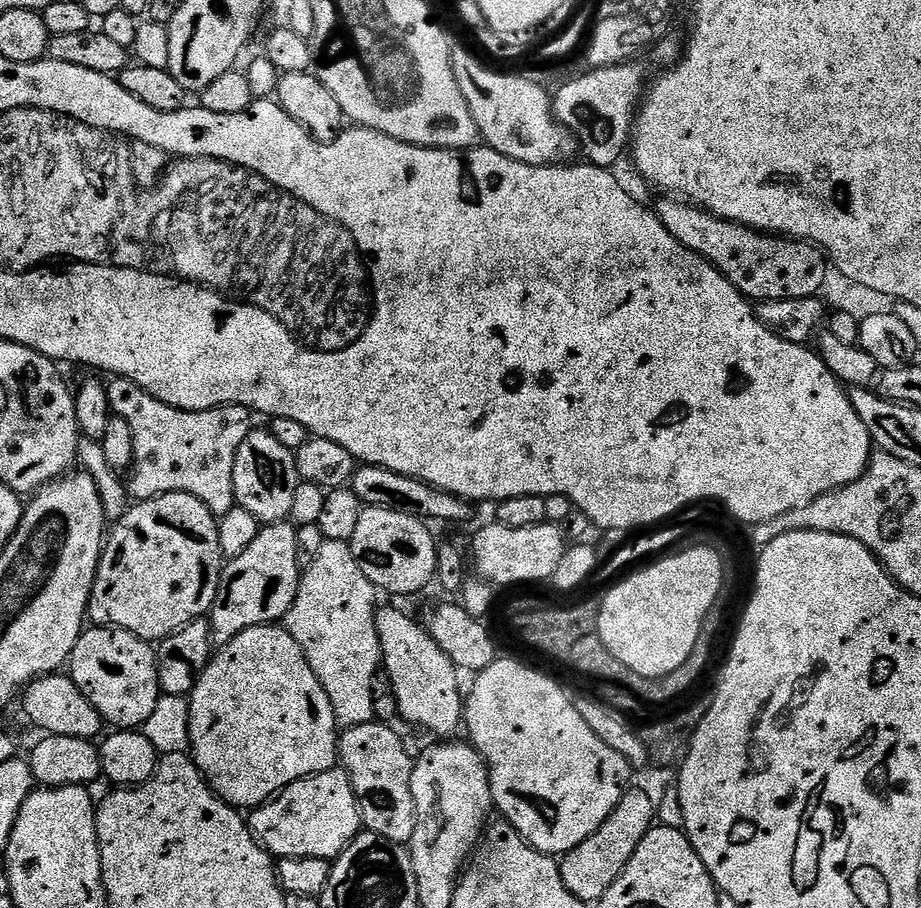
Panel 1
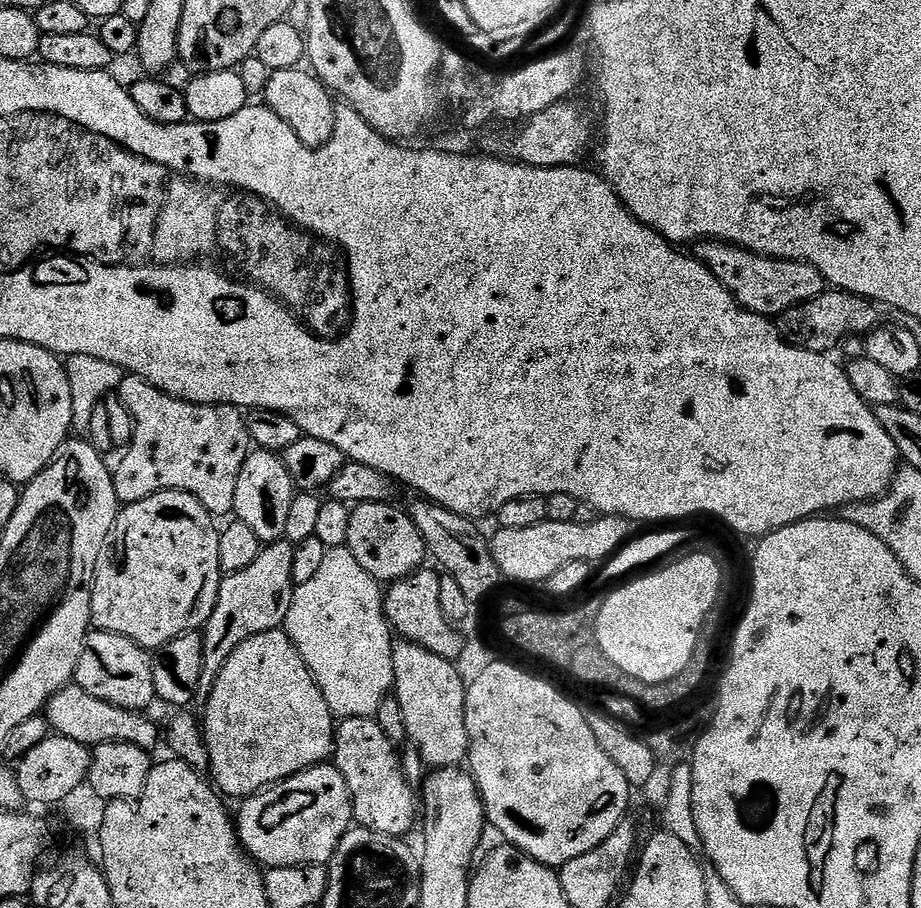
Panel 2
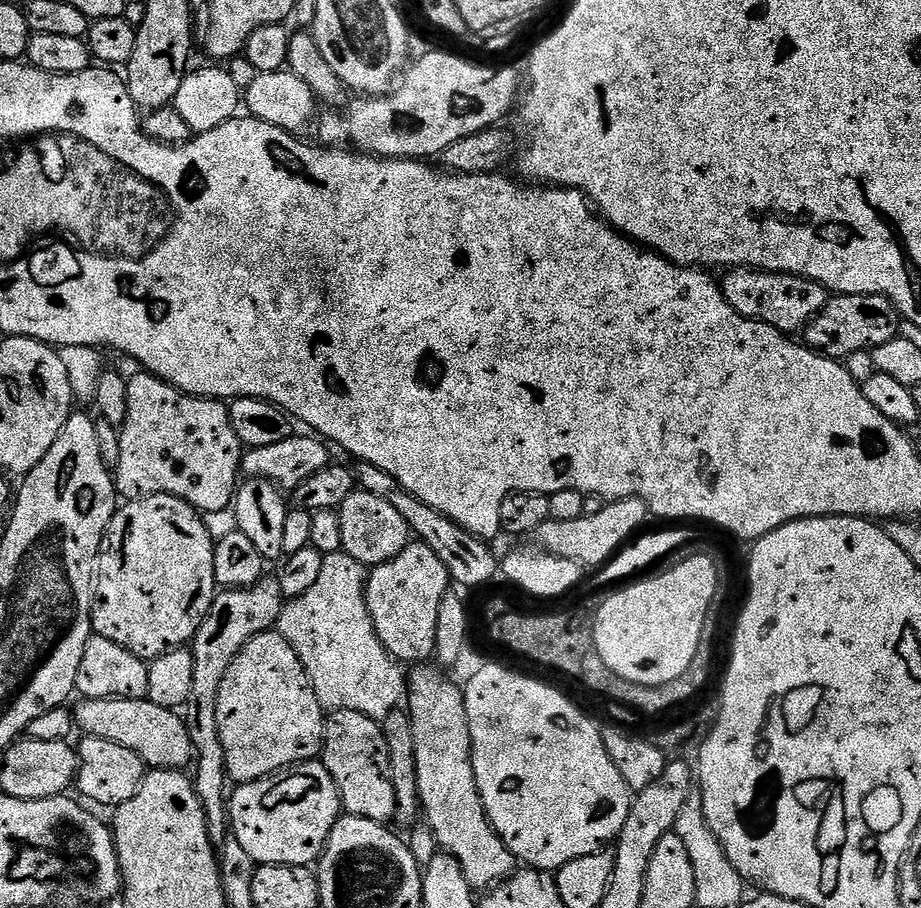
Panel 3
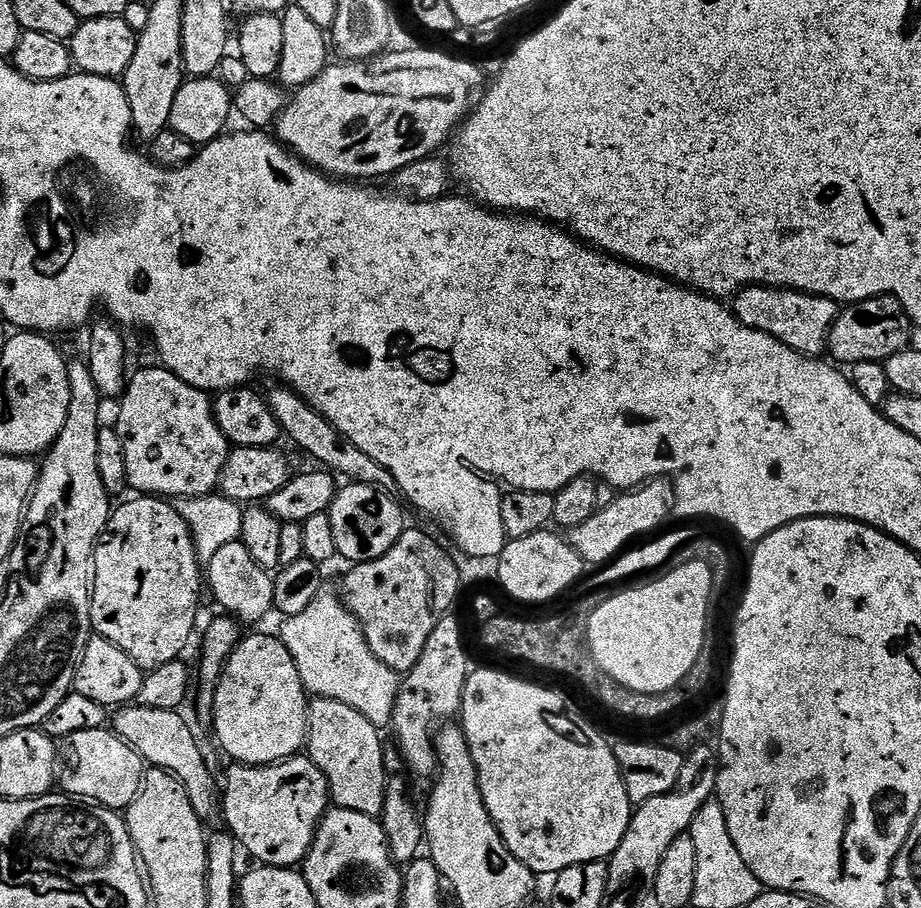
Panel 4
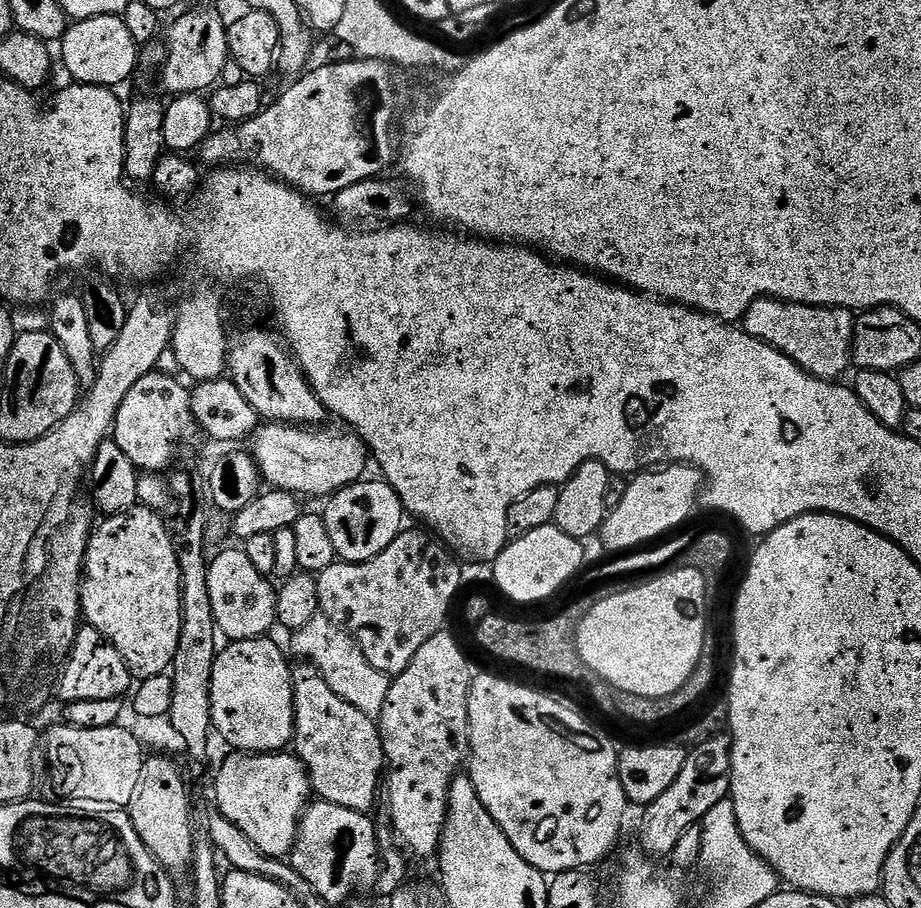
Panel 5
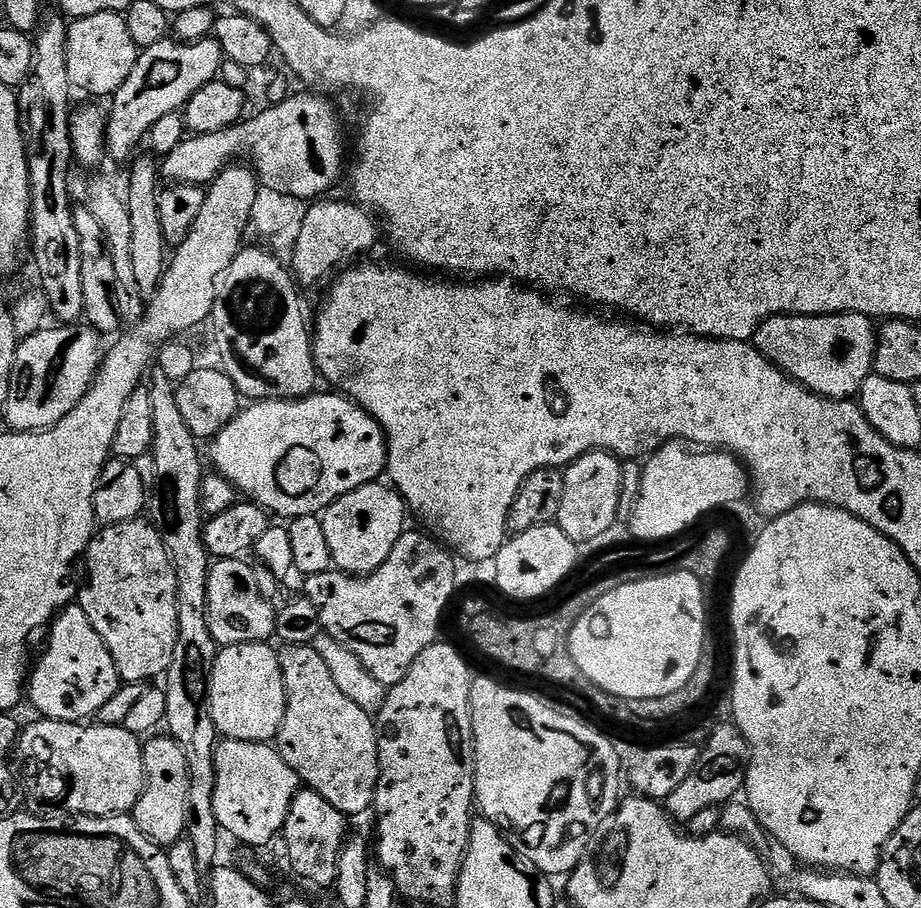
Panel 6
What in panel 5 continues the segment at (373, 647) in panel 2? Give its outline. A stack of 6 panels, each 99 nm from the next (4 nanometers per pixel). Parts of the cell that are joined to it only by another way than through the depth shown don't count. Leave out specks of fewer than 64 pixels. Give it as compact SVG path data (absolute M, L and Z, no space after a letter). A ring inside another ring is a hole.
M317 614L302 630L291 633L292 648L307 663L313 664L326 678L326 686L338 694L350 706L362 710L362 714L379 718L382 706L386 706L386 694L390 694L392 680L382 670L374 670L370 662L366 662L366 654L356 645L356 639L345 632L334 622L327 620L322 614Z

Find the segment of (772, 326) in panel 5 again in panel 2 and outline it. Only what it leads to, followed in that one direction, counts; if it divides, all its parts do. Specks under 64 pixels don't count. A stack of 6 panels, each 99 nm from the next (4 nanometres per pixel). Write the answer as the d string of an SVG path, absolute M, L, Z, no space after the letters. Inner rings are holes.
M705 240L697 243L694 255L703 262L710 274L722 282L740 307L759 316L778 318L786 310L808 300L818 298L826 291L826 281L814 266L802 260L773 260L740 248L737 244L726 244L718 240Z

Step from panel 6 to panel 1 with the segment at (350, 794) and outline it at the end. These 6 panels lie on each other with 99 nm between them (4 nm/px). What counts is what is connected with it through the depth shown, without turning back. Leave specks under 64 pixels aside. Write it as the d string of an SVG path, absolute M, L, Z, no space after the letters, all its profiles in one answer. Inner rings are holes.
M375 718L365 724L347 725L338 736L338 760L345 772L352 779L352 789L360 803L360 819L363 827L382 838L390 838L390 842L407 845L414 838L414 830L418 826L418 810L414 806L414 790L412 789L413 753L404 749L404 740L395 732L391 723L383 723Z

